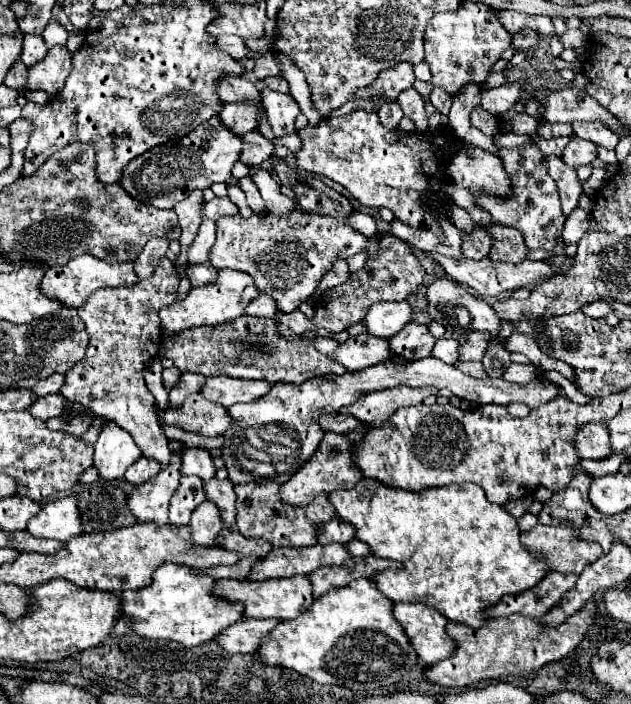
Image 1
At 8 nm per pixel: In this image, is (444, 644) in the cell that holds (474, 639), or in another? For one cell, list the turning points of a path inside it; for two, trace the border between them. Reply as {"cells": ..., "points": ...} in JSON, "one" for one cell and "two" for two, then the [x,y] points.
{"cells":"two","points":[[426,667],[438,664],[441,660],[448,660],[452,655],[455,655],[456,642],[447,634],[448,621]]}

